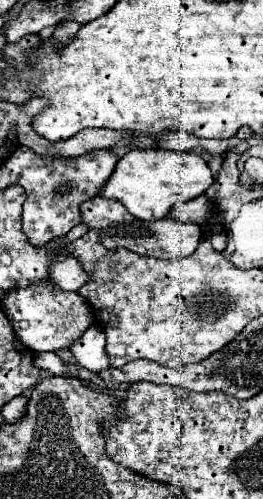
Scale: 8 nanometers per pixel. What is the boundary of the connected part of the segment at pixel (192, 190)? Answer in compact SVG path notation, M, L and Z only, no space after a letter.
M131 149L117 161L113 175L101 189L101 197L119 201L133 217L155 221L167 217L173 205L203 195L213 185L213 181L215 177L211 169L197 153L181 153L173 149Z

